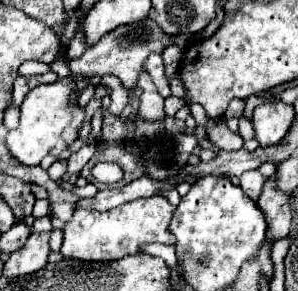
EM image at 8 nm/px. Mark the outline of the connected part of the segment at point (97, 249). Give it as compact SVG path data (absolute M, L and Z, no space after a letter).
M166 196L132 200L106 212L78 208L72 220L68 220L62 230L64 244L60 252L64 258L74 258L82 262L112 262L124 258L126 254L140 254L142 246L146 244L174 244L174 236L168 232L172 212L174 206L166 200Z

